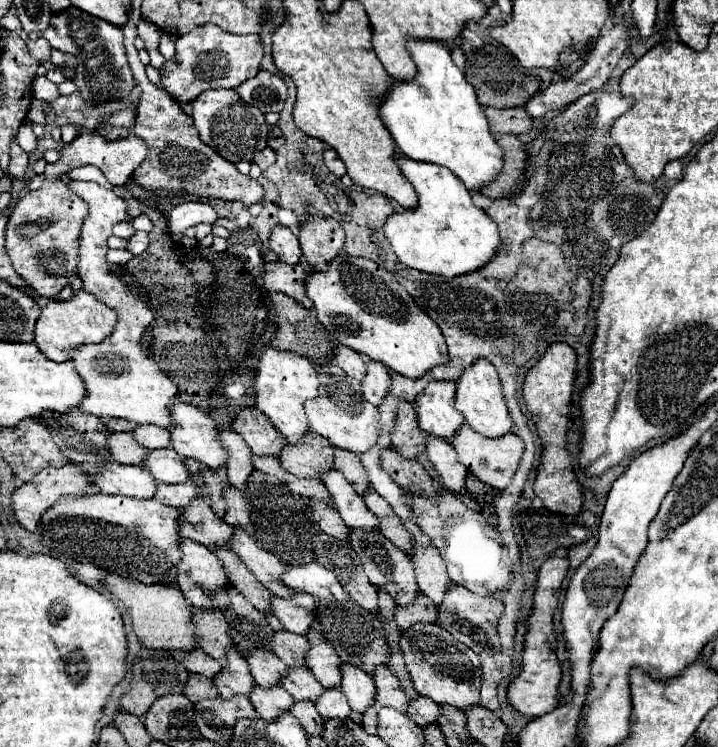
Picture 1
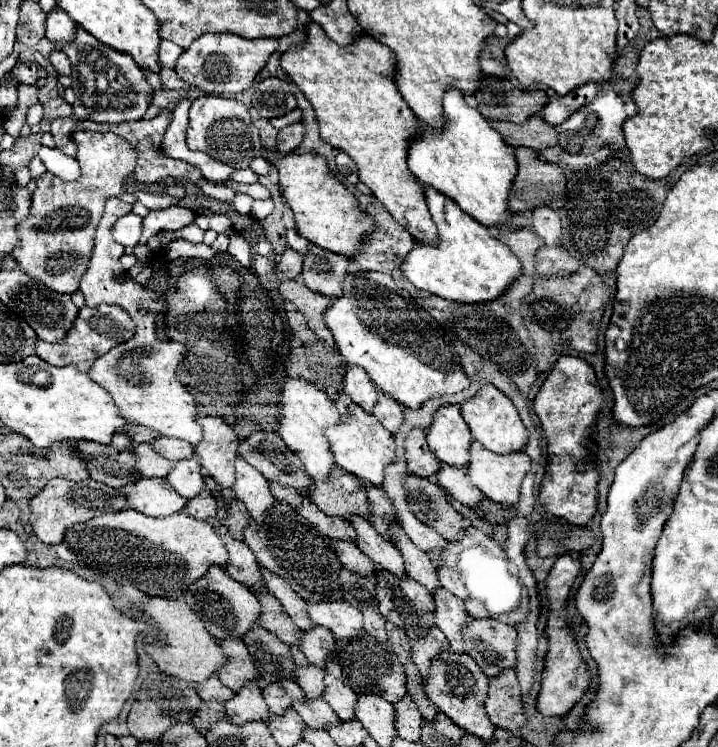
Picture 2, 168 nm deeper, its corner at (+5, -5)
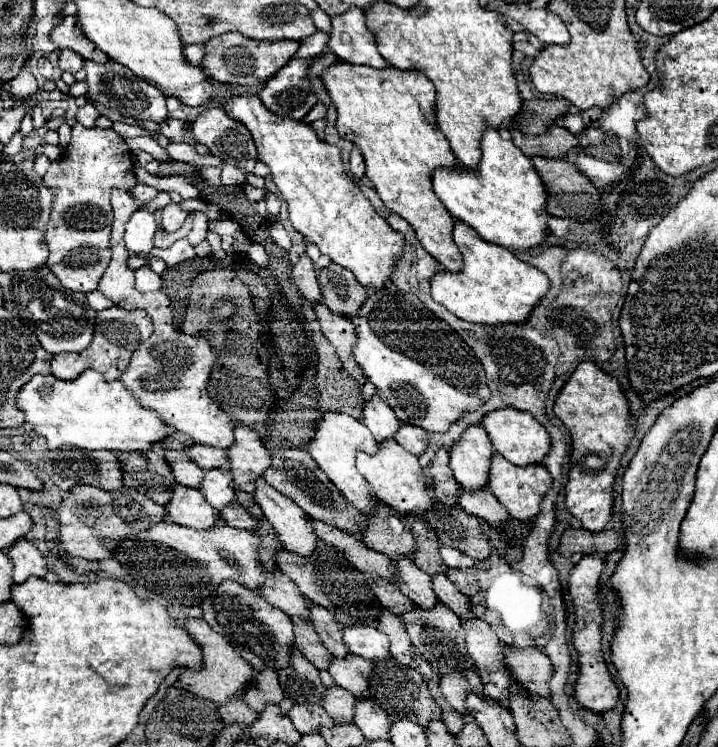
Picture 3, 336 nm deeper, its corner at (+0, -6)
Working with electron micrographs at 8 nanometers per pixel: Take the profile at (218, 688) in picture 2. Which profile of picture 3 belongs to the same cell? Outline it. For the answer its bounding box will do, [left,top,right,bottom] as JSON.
[219,699,259,727]

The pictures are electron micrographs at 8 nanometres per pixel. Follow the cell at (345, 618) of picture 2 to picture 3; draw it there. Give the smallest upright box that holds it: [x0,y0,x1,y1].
[343,625,391,661]

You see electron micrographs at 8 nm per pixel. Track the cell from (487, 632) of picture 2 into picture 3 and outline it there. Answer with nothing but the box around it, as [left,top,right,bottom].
[505,645,553,697]

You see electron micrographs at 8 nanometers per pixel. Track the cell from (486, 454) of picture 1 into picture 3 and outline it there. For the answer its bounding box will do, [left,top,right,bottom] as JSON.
[489,453,553,521]

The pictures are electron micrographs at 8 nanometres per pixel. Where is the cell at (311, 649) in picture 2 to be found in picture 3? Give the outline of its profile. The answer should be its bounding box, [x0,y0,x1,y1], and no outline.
[329,655,373,699]

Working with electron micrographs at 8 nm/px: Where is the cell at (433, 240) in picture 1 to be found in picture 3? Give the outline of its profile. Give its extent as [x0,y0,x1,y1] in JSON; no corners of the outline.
[431,221,551,325]

